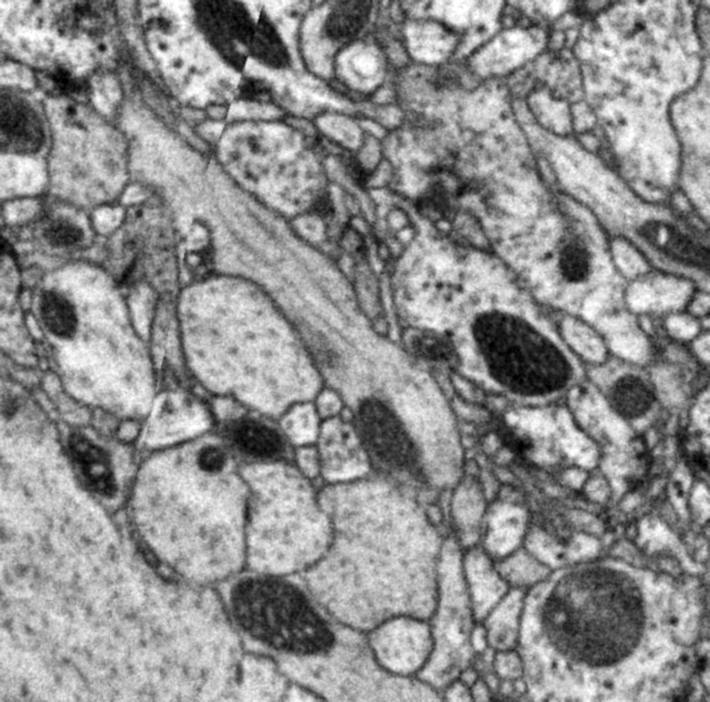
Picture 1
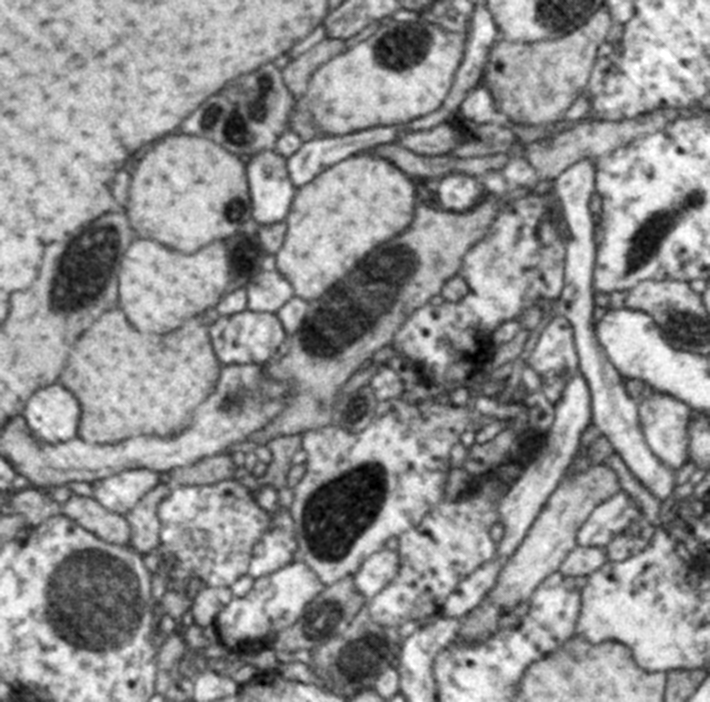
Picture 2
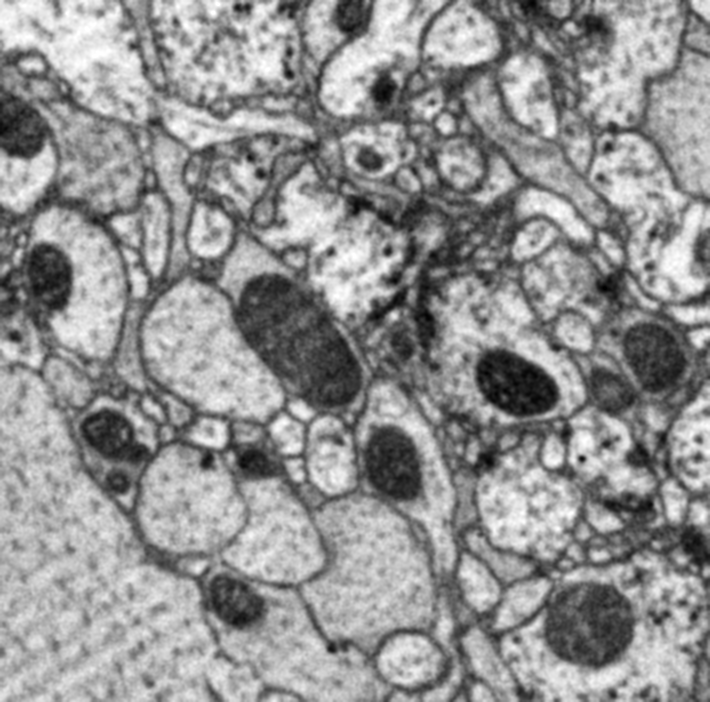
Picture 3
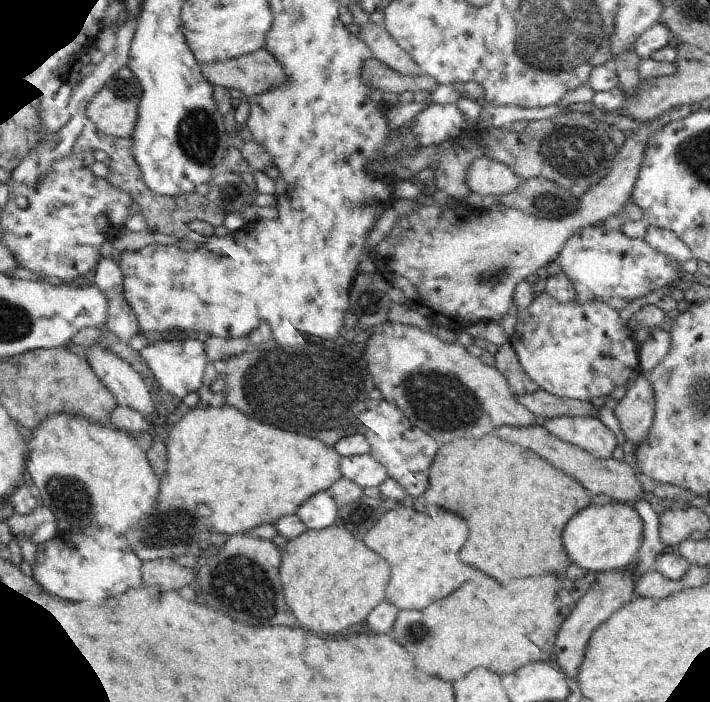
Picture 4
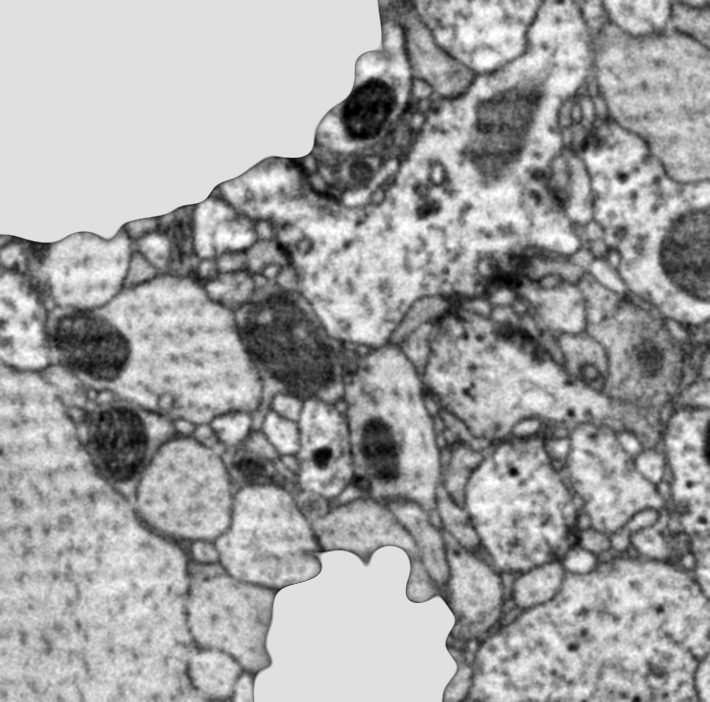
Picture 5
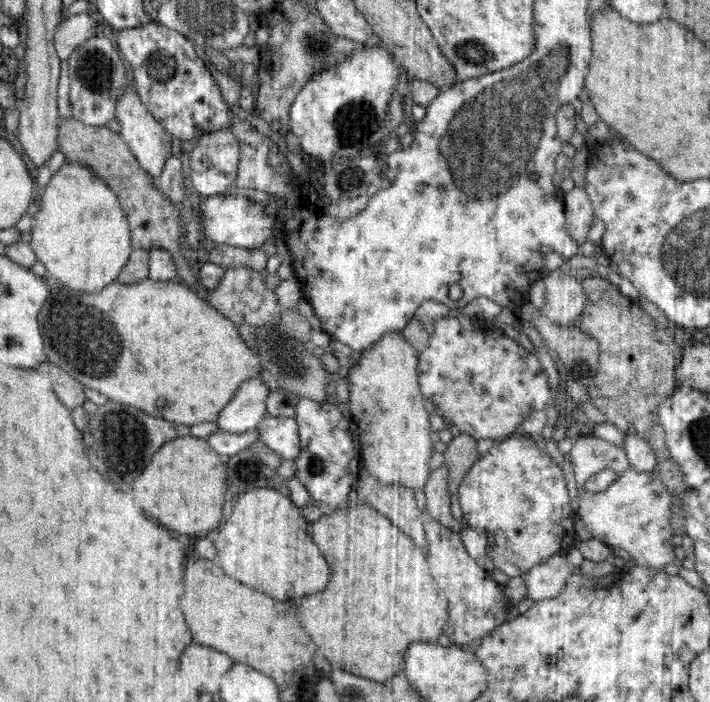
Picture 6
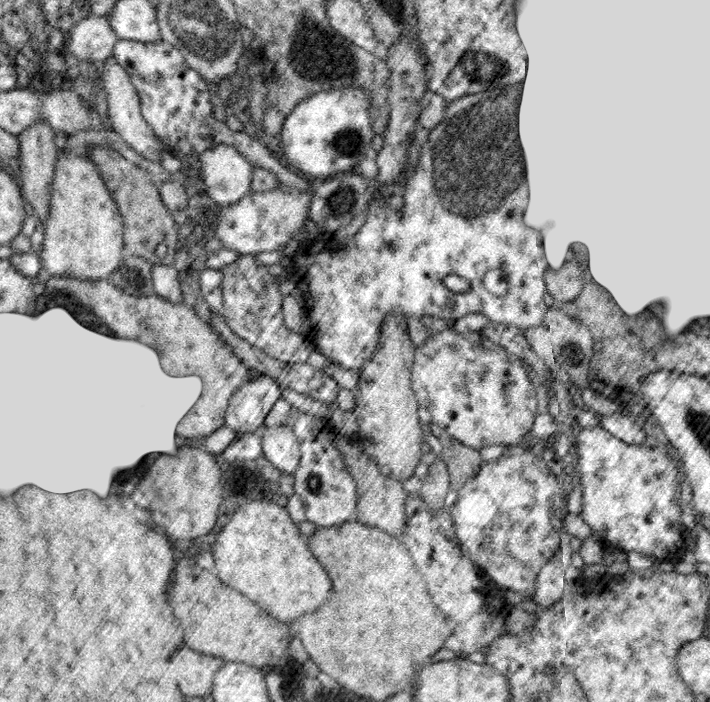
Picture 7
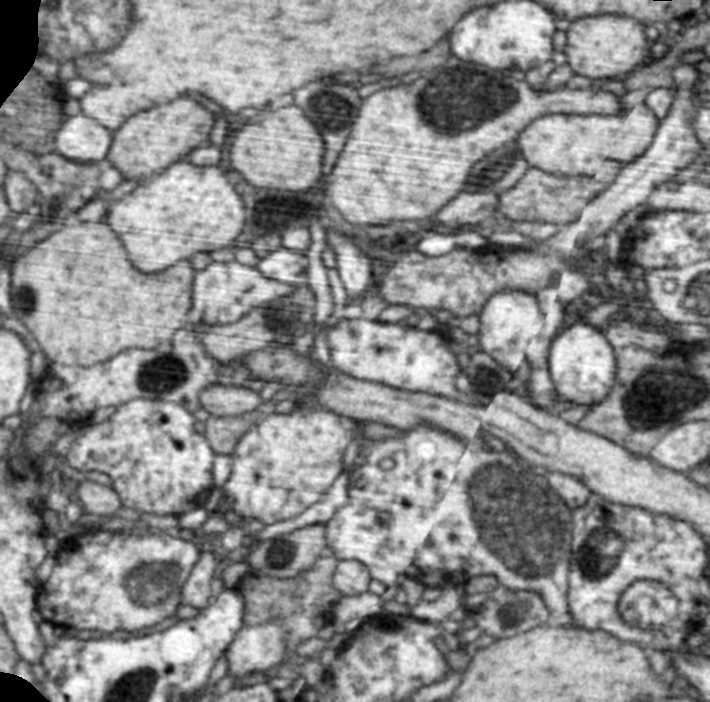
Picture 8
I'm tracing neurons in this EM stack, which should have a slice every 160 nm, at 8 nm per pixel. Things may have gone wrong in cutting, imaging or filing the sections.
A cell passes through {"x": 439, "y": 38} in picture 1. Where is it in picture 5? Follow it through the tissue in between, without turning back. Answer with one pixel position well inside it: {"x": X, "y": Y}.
{"x": 477, "y": 20}

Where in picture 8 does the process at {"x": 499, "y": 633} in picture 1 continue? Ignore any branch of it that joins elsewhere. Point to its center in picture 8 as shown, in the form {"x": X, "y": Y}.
{"x": 95, "y": 498}

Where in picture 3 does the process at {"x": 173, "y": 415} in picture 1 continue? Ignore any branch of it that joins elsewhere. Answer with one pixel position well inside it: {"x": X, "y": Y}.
{"x": 210, "y": 432}

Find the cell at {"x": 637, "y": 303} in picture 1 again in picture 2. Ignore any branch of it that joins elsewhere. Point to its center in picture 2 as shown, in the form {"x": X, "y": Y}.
{"x": 415, "y": 665}

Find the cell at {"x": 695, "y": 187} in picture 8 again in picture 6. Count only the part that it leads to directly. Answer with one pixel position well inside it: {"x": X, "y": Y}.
{"x": 145, "y": 135}

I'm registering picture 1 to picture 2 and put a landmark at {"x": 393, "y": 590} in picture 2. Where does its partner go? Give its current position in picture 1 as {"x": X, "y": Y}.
{"x": 598, "y": 316}

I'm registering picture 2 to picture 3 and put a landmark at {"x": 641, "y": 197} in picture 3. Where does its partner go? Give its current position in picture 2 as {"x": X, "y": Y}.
{"x": 524, "y": 629}

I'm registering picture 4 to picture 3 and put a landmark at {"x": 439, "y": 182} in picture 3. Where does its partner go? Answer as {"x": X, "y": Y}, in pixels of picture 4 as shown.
{"x": 299, "y": 159}

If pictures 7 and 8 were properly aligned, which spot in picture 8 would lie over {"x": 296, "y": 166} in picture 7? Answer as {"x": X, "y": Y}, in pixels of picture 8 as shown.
{"x": 564, "y": 343}

